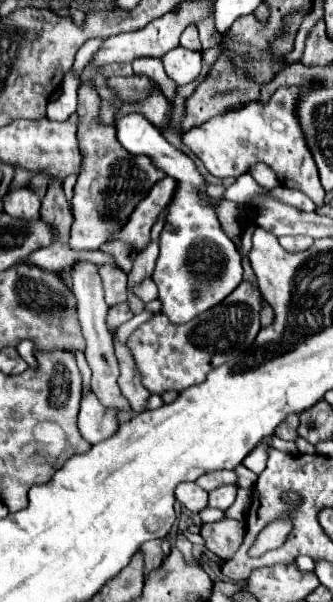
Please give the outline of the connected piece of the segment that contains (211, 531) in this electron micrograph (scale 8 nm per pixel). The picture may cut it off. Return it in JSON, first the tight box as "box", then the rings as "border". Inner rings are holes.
{"box":[200,519,246,561],"border":[[[222,519],[216,523],[204,523],[200,535],[204,539],[206,549],[226,561],[232,559],[238,547],[242,545],[242,539],[246,535],[246,525],[242,521]]]}

